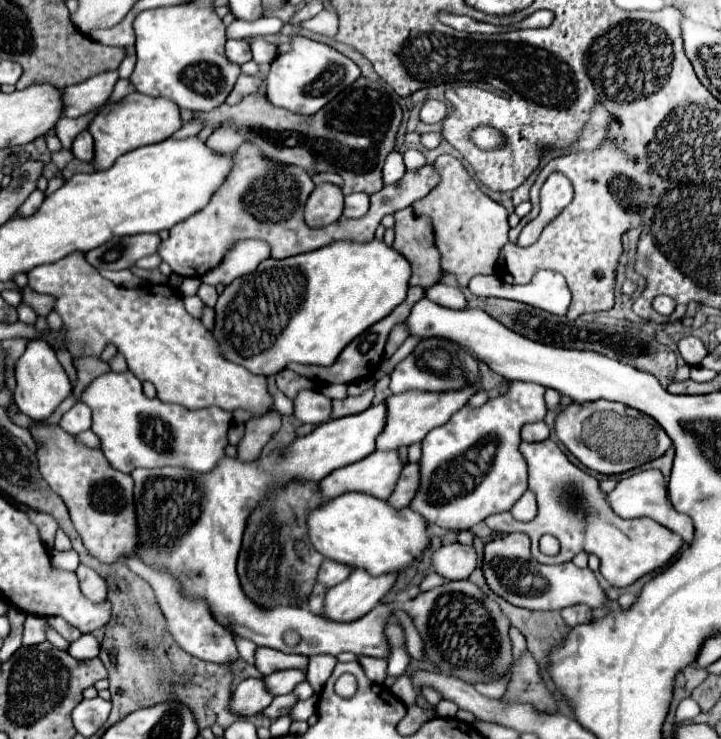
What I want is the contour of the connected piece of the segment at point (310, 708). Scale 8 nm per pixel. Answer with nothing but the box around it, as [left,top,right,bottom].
[288,695,318,721]

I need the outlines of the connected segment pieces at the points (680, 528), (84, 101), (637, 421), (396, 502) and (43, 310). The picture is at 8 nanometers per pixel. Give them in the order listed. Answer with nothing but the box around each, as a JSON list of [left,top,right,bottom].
[[606,469,694,545],[62,71,118,117],[556,401,672,475],[386,463,418,509],[22,287,56,317]]

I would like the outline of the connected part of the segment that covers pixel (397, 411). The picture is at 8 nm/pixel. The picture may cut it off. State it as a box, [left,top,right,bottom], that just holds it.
[376,387,476,451]

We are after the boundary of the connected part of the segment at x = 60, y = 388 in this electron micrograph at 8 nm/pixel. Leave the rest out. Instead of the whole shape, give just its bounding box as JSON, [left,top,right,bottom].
[14,341,72,421]

